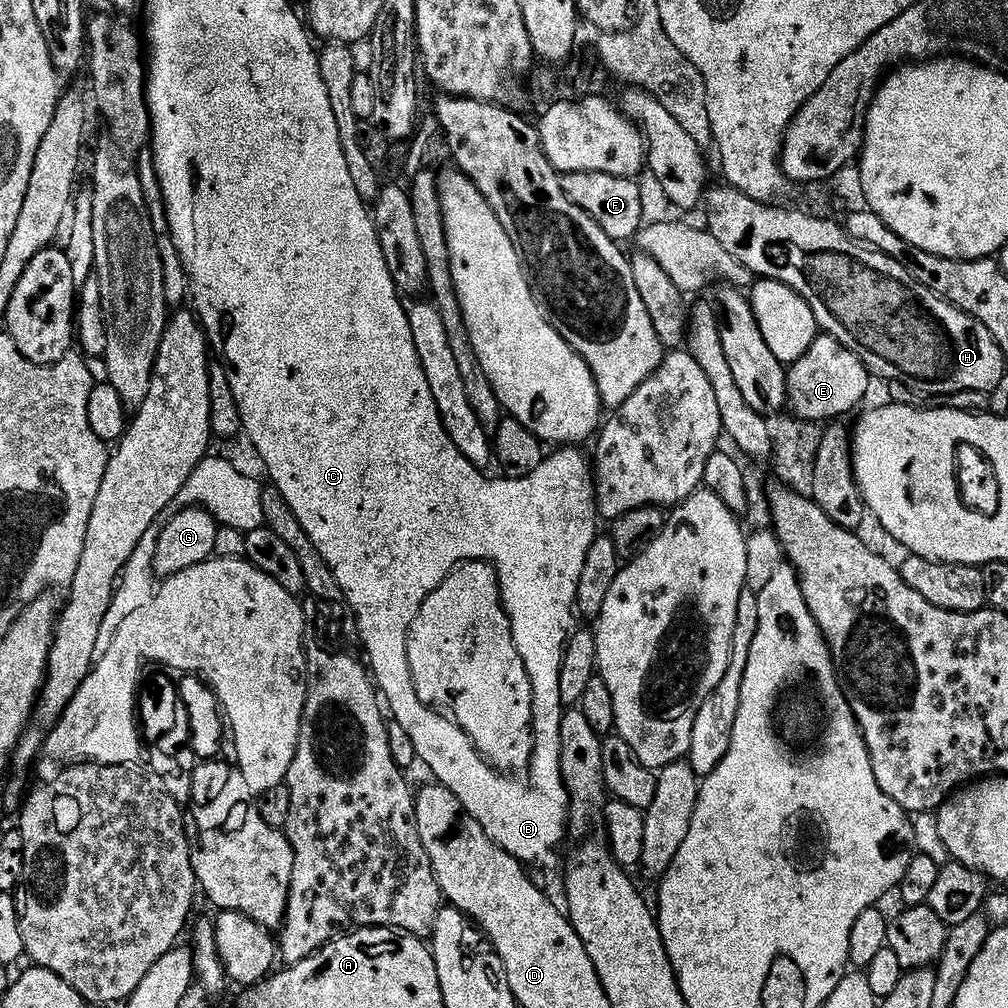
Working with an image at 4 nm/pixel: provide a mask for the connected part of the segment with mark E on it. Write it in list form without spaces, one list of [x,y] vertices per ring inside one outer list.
[[[817,335],[815,342],[786,372],[786,404],[795,419],[805,422],[832,422],[844,418],[864,400],[870,371],[867,365],[834,337]]]

